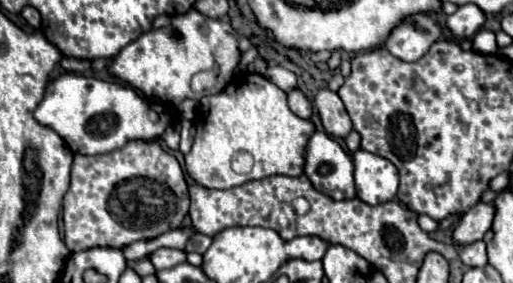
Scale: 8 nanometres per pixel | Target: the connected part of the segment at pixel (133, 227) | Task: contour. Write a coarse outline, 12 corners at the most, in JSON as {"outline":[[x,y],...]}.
{"outline":[[131,140],[75,154],[65,246],[125,248],[179,228],[173,154]]}

